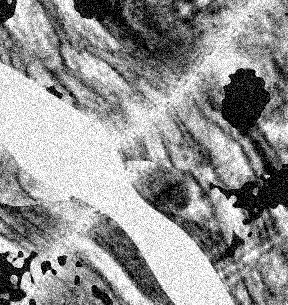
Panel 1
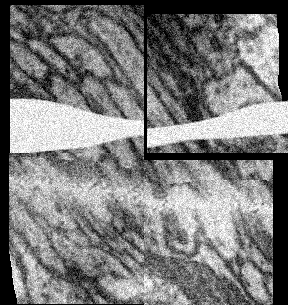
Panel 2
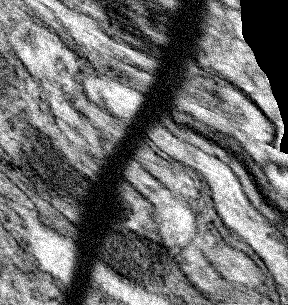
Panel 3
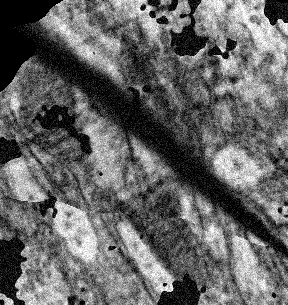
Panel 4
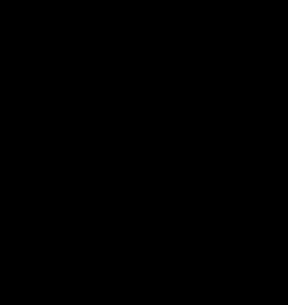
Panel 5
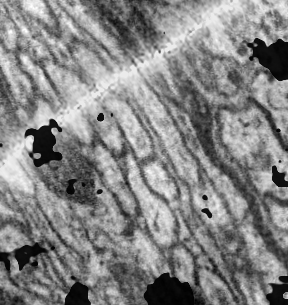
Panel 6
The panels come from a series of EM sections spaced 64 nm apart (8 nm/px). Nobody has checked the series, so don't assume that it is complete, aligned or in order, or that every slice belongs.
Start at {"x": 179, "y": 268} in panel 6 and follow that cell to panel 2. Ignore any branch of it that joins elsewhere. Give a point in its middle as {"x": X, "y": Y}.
{"x": 254, "y": 281}

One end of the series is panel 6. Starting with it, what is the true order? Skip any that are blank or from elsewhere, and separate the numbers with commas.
6, 2, 3, 1, 4

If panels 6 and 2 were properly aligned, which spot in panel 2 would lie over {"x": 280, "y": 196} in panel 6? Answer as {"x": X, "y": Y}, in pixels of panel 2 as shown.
{"x": 262, "y": 170}

